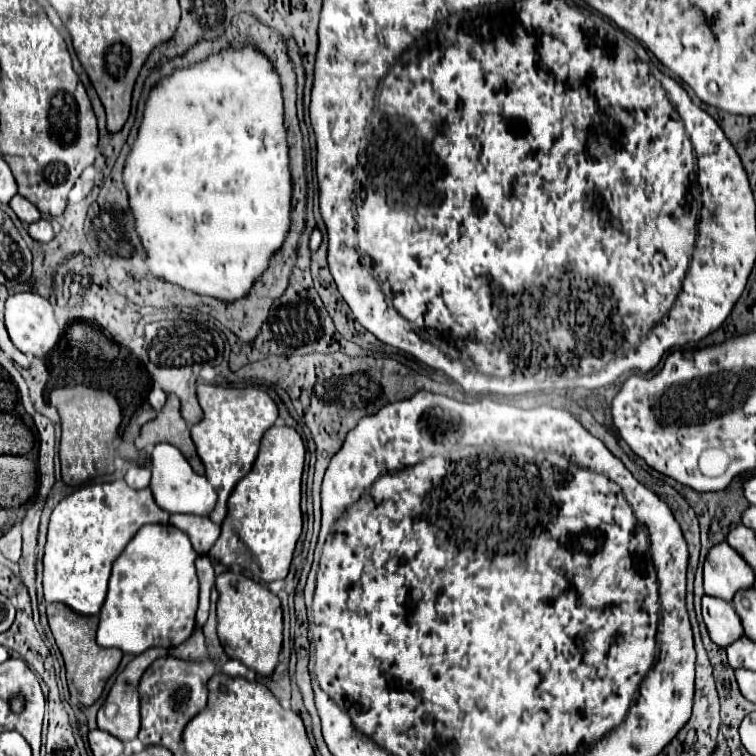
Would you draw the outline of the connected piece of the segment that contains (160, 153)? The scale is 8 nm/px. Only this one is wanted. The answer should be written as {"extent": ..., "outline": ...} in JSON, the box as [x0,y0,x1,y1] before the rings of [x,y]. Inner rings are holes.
{"extent":[124,47,292,301],"outline":[[[232,47],[210,55],[206,61],[174,71],[168,79],[164,79],[160,85],[152,89],[144,107],[144,119],[138,131],[138,139],[124,167],[124,185],[126,191],[130,193],[130,209],[136,217],[136,229],[146,249],[148,269],[154,275],[200,295],[212,295],[224,301],[244,297],[250,291],[252,281],[256,281],[258,273],[266,269],[270,257],[274,255],[276,249],[280,249],[288,233],[290,197],[292,197],[292,177],[288,165],[290,161],[288,161],[288,143],[286,143],[286,129],[284,129],[284,99],[282,99],[278,75],[274,73],[266,55],[262,55],[254,47]]]}

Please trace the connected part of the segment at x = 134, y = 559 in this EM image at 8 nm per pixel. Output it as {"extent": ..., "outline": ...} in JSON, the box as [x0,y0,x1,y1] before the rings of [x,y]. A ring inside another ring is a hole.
{"extent":[98,525,198,653],"outline":[[[144,525],[134,539],[126,545],[122,555],[114,561],[112,577],[108,585],[108,597],[100,609],[98,625],[98,645],[100,647],[118,647],[124,653],[144,653],[150,647],[172,649],[186,641],[194,629],[194,615],[198,607],[198,577],[194,561],[198,553],[194,551],[188,535],[174,525]]]}

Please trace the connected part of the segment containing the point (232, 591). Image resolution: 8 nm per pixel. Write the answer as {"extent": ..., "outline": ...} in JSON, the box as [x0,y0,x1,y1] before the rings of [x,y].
{"extent":[216,571,282,675],"outline":[[[224,571],[216,577],[218,591],[218,637],[230,659],[238,659],[258,675],[272,675],[282,649],[282,607],[280,599],[262,583],[242,573]]]}

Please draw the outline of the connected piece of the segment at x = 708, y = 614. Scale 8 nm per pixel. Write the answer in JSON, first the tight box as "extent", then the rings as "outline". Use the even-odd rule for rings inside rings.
{"extent":[702,595,744,649],"outline":[[[704,595],[702,615],[704,615],[704,623],[706,623],[710,639],[722,649],[732,645],[734,641],[738,641],[744,635],[740,617],[736,615],[732,603],[728,603],[728,601]]]}

